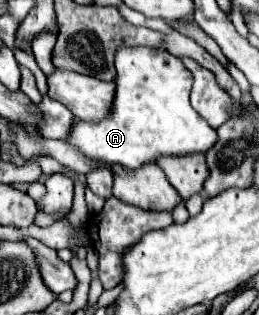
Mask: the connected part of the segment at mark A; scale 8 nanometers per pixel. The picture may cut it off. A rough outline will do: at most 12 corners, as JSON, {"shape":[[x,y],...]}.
{"shape":[[116,48],[110,116],[72,124],[90,160],[138,168],[208,152],[190,70],[162,48]]}

